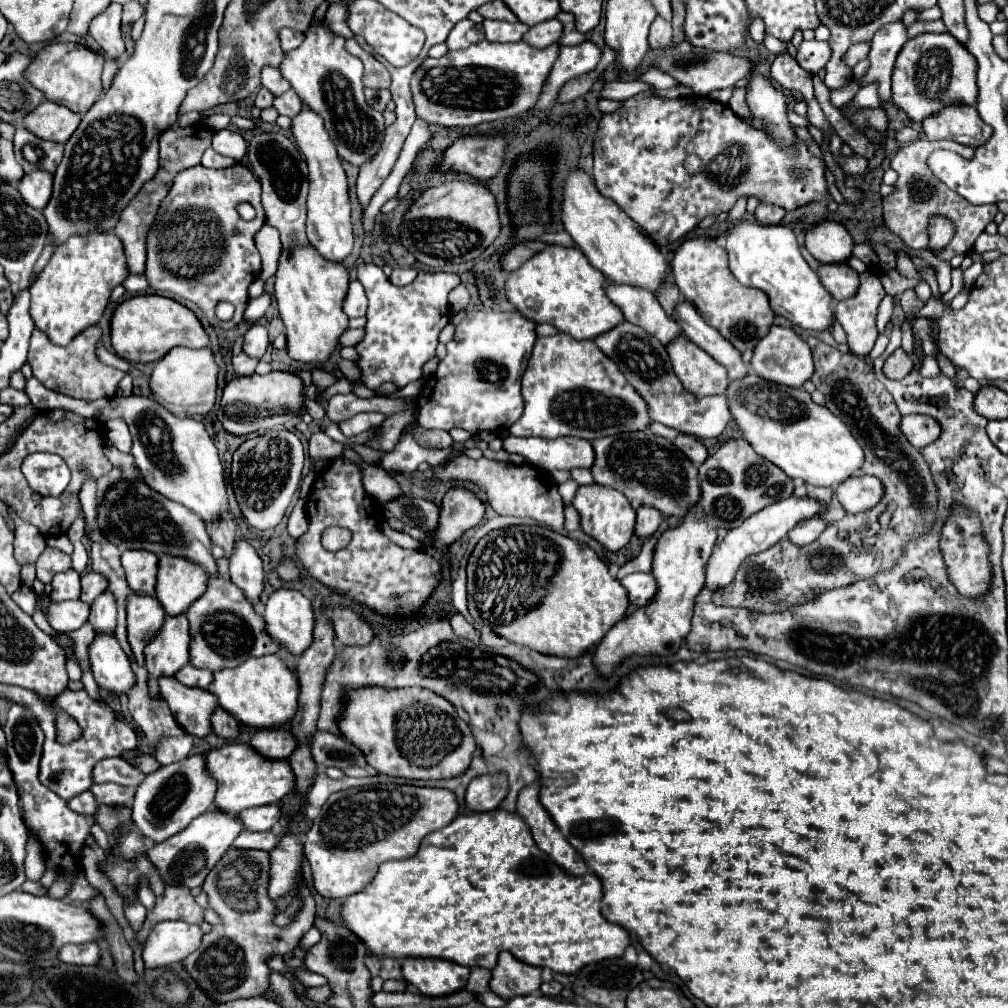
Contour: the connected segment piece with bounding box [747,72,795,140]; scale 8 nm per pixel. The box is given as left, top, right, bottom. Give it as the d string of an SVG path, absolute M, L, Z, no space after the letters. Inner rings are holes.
M755 72L751 74L747 84L747 104L753 116L759 116L767 122L767 132L771 136L783 140L791 140L795 136L789 120L785 118L785 96L781 90L771 86L769 78L763 78Z

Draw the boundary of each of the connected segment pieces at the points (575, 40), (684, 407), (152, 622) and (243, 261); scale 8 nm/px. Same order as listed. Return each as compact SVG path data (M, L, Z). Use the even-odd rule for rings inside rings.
M559 12L559 14L557 14L557 20L563 24L563 34L561 34L559 44L575 46L575 44L581 44L581 42L585 40L585 34L581 34L581 32L575 30L575 18L573 18L573 14L569 14L569 12Z
M623 322L605 336L595 338L595 344L617 364L617 368L621 368L629 384L647 400L649 416L653 420L697 438L715 438L731 422L731 412L725 394L695 400L693 394L689 394L679 382L679 378L673 374L667 350L661 348L661 342L655 336L645 334L639 326Z
M137 592L129 596L125 610L127 610L127 638L137 664L143 666L145 664L143 648L153 638L153 634L163 626L165 610L153 596Z
M199 164L199 166L193 166L189 170L179 172L173 180L173 186L171 186L169 194L161 202L157 224L151 228L149 238L147 238L147 270L145 270L145 276L151 284L151 288L161 290L161 292L171 292L171 294L175 294L183 300L189 300L189 302L197 304L203 310L203 314L207 316L207 320L213 328L221 328L221 330L235 328L243 320L243 312L245 312L247 302L249 302L249 292L247 292L249 284L253 280L257 280L259 274L261 274L261 258L259 258L259 252L255 248L253 236L263 224L265 224L265 212L261 208L261 184L249 168L239 164L239 166L233 166L233 168L225 168L225 170L211 170L211 168L205 168L205 166ZM241 200L251 202L257 210L257 216L251 222L241 220L237 210L235 210L235 206ZM185 210L209 210L211 212L211 220L207 222L209 230L203 228L201 238L197 238L197 234L195 234L197 224L191 224L183 216L175 218L177 212L185 212ZM187 248L191 248L191 254L181 254ZM219 302L231 302L235 306L235 314L233 314L231 320L221 322L215 316L215 306Z

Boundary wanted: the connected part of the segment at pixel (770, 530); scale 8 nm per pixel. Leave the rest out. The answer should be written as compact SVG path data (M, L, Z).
M791 496L787 500L779 500L777 504L769 504L769 508L763 508L761 512L755 512L741 526L729 530L727 536L713 548L713 556L709 558L709 564L705 568L705 588L709 588L711 592L715 592L717 588L727 588L733 582L733 576L737 574L737 568L741 566L741 562L745 558L753 556L757 552L765 552L765 548L771 548L781 538L785 538L787 532L795 524L799 524L801 520L819 518L825 510L827 510L825 502L819 502L809 496L805 496L805 498Z

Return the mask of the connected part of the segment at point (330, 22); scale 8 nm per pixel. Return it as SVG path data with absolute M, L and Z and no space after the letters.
M331 4L327 14L325 14L325 26L333 32L337 32L343 38L351 38L349 26L345 24L345 10L341 4Z

